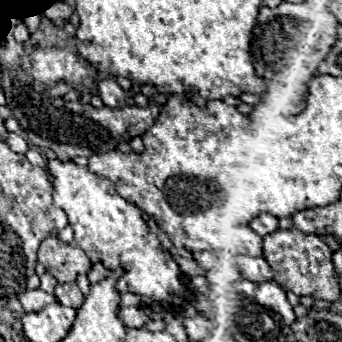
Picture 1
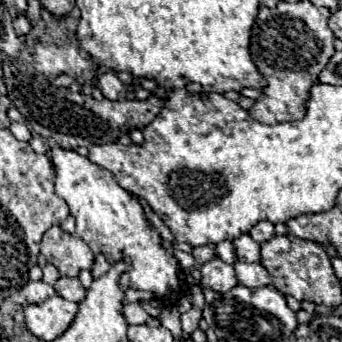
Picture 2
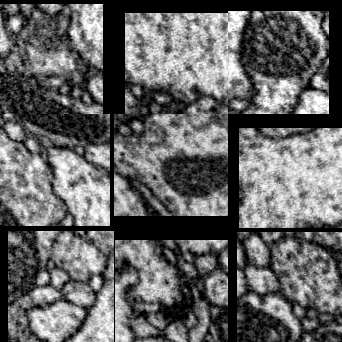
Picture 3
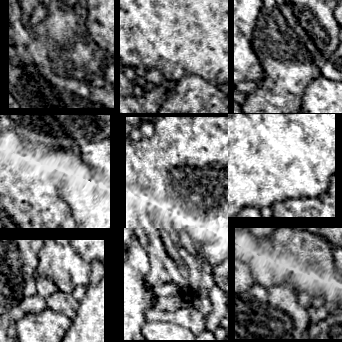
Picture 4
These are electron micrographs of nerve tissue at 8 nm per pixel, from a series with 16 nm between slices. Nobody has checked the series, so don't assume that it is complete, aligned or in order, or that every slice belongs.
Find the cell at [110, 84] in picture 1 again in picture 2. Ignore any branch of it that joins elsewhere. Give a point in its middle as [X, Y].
[112, 86]

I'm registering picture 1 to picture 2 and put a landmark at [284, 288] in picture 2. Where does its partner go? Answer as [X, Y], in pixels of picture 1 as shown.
[285, 283]

